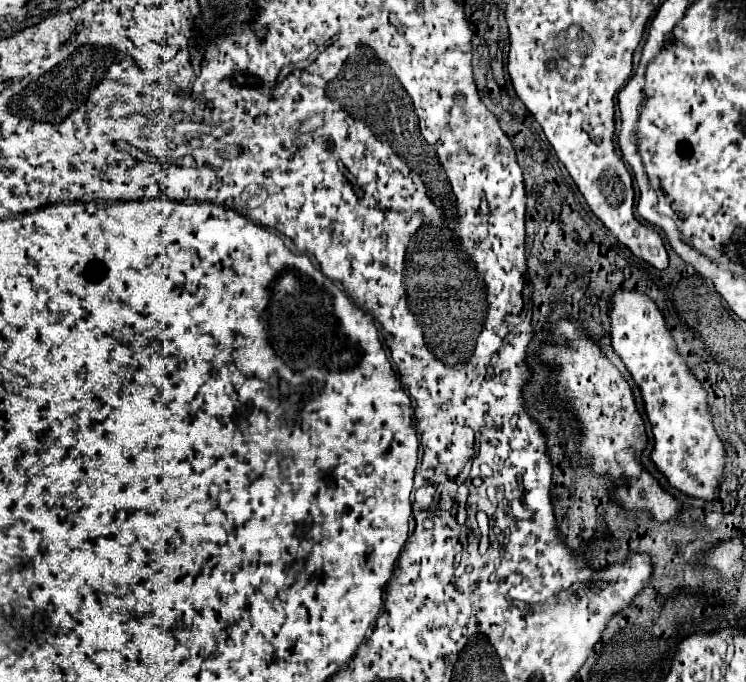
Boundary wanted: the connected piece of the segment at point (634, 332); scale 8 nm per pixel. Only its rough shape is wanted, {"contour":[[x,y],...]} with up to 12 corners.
{"contour":[[618,290],[614,352],[644,396],[652,462],[714,500],[724,446],[658,306]]}

